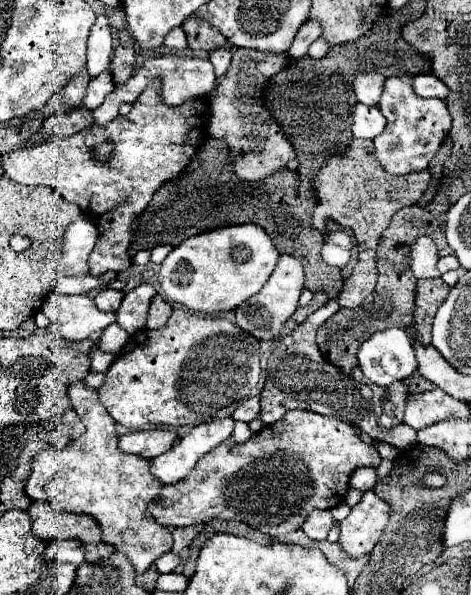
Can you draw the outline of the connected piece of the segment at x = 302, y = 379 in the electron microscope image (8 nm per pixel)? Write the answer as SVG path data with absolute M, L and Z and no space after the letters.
M331 298L325 306L315 310L305 322L301 322L289 336L285 336L279 342L279 346L273 350L267 362L267 382L261 392L261 412L259 412L261 422L275 424L289 410L305 408L317 414L325 414L349 422L359 430L367 432L373 440L385 442L385 436L389 436L389 432L385 432L385 428L379 428L377 424L377 416L373 412L373 402L371 402L371 388L367 384L355 382L349 374L343 374L339 368L325 362L325 358L321 356L315 344L317 328L337 310L339 310L337 298Z

